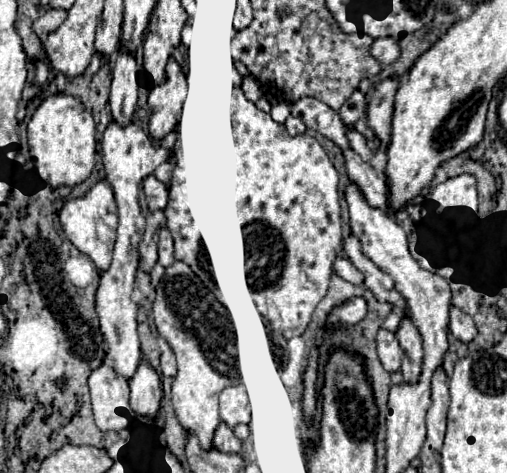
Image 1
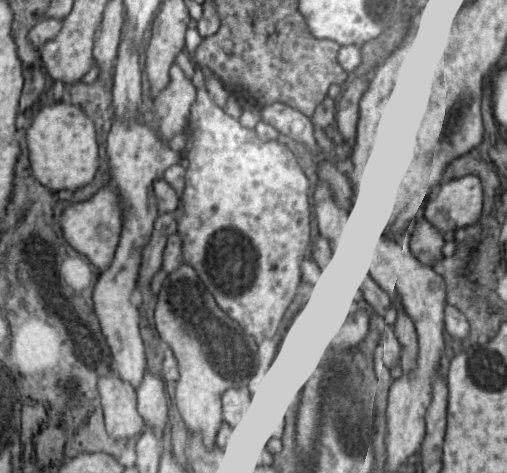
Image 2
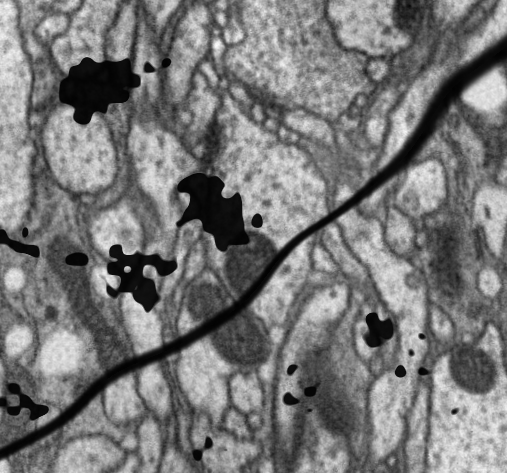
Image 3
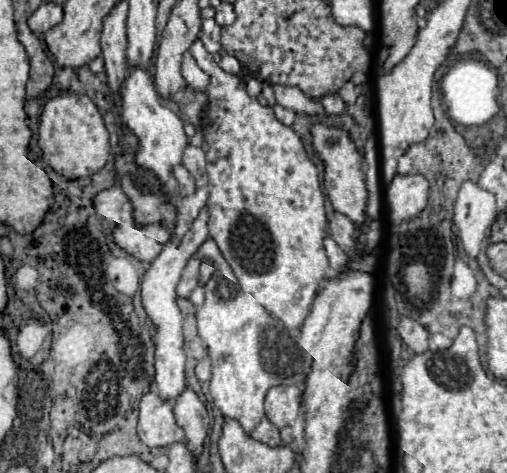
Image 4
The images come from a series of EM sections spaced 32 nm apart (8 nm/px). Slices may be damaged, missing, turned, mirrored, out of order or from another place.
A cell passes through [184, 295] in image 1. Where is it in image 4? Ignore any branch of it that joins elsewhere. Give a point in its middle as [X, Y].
[252, 354]

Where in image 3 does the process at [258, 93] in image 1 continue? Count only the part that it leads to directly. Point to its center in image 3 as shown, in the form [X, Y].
[237, 90]

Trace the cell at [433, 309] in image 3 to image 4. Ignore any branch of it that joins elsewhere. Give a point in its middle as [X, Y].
[415, 335]

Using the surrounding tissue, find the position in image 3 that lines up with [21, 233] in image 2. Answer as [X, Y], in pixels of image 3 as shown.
[46, 239]

